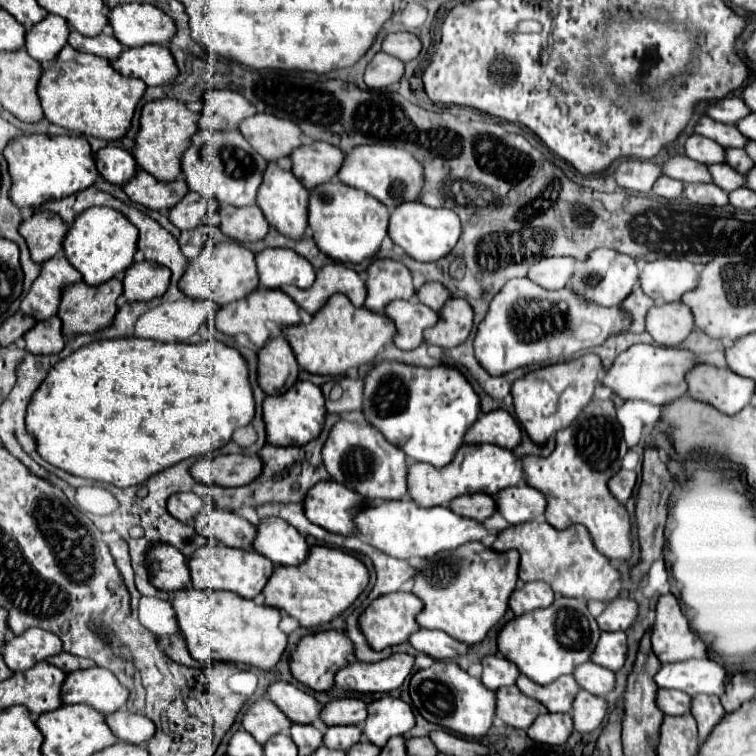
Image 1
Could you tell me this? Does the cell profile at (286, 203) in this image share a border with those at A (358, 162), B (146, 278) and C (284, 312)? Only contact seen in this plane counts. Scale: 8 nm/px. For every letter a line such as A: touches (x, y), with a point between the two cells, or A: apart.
A: apart
B: apart
C: apart

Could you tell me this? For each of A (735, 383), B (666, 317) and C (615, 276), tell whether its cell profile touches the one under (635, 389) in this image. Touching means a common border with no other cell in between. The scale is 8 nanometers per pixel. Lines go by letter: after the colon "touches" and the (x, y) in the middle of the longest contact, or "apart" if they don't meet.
A: touches (686, 375)
B: touches (665, 346)
C: apart

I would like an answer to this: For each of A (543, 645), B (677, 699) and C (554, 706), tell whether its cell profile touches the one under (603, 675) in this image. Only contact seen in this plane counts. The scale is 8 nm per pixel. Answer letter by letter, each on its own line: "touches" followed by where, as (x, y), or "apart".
A: touches (578, 665)
B: apart
C: touches (576, 681)

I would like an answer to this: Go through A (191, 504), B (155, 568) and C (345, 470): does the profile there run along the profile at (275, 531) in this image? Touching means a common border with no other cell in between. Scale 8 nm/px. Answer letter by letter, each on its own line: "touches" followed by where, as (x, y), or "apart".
A: apart
B: apart
C: apart

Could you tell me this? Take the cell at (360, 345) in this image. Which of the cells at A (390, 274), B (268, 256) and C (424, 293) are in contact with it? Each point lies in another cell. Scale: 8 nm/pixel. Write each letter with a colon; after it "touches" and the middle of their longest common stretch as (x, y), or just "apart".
A: touches (372, 310)
B: apart
C: apart

